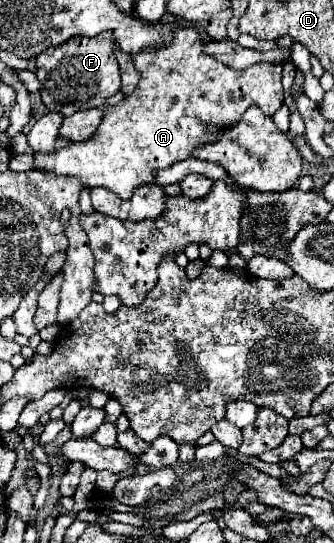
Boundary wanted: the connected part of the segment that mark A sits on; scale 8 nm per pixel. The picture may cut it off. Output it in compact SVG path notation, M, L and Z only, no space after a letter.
M181 28L175 32L175 38L165 48L151 48L149 52L135 54L135 68L141 70L141 80L135 88L135 92L123 102L111 106L97 132L83 142L65 142L59 150L53 150L49 154L35 152L33 154L33 166L43 172L53 172L57 176L71 176L77 178L81 184L95 188L107 188L121 196L123 200L131 198L133 190L141 184L153 182L153 172L159 168L167 168L179 160L189 158L191 150L195 146L207 144L215 140L215 132L219 128L225 128L227 124L235 124L235 120L241 118L241 114L251 106L257 104L265 116L273 116L281 104L283 104L283 86L281 86L281 66L279 64L255 64L253 68L245 70L233 70L215 60L213 56L207 56L203 52L205 42L201 40L199 32L195 28Z

